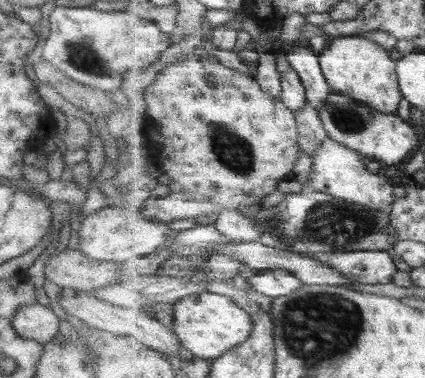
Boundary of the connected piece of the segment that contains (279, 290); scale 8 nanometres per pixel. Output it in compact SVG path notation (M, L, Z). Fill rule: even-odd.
M287 269L258 272L255 276L249 278L249 283L271 300L272 298L276 300L280 296L290 295L304 284L301 278Z

